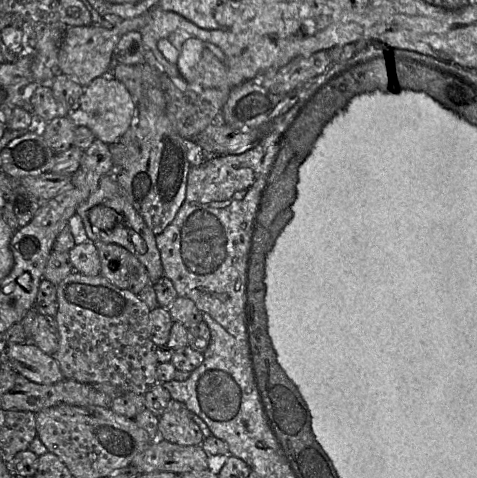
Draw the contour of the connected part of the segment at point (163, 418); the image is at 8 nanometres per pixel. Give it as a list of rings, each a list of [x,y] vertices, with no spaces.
[[[173,399],[159,416],[158,434],[158,439],[179,445],[201,445],[204,440],[199,426],[191,417],[191,412],[183,403]]]

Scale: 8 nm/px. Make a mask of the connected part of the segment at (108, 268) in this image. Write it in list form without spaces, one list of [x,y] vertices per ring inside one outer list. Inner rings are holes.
[[[101,241],[94,244],[101,262],[100,275],[115,286],[138,295],[151,282],[145,266],[124,247]]]

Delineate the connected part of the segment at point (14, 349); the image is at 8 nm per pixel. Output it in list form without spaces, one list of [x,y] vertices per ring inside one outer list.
[[[10,344],[5,347],[6,360],[18,374],[38,384],[54,384],[65,379],[58,362],[35,344]]]

